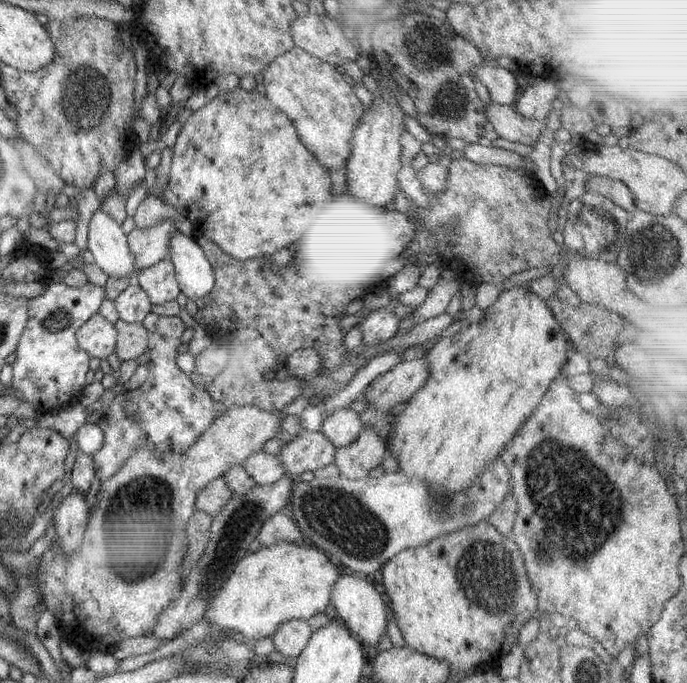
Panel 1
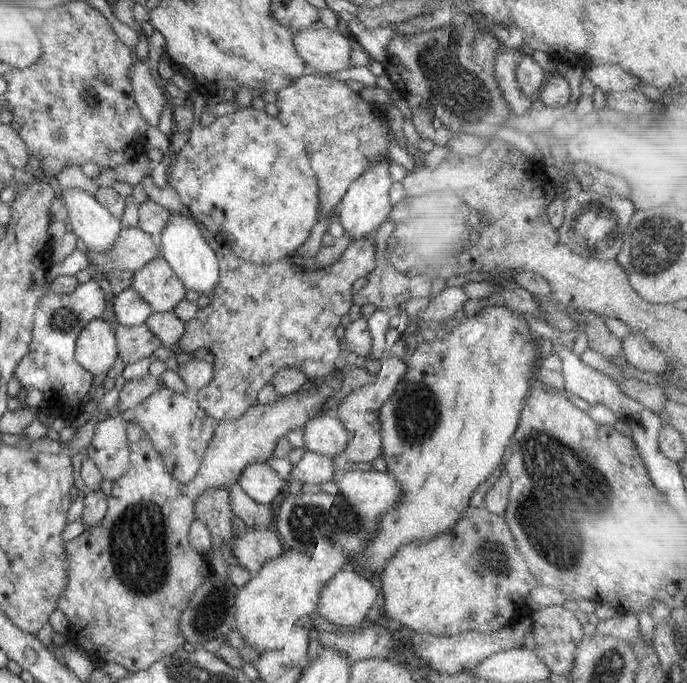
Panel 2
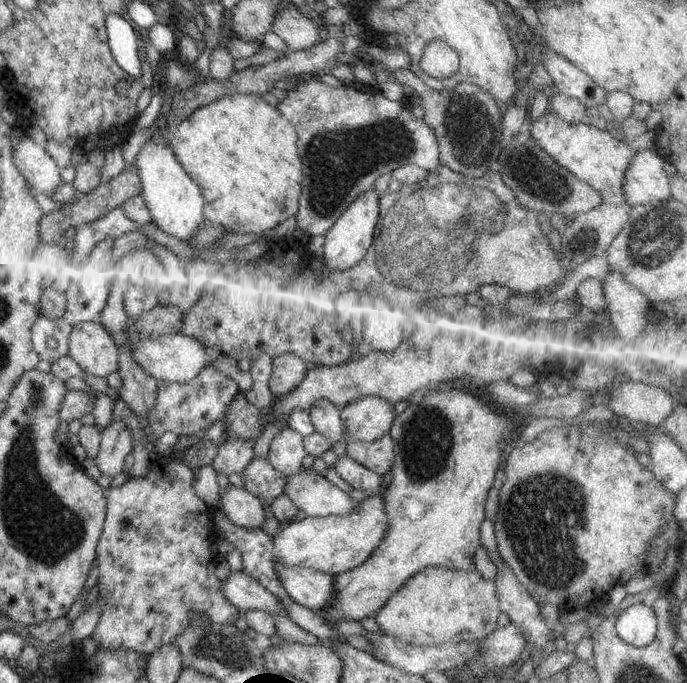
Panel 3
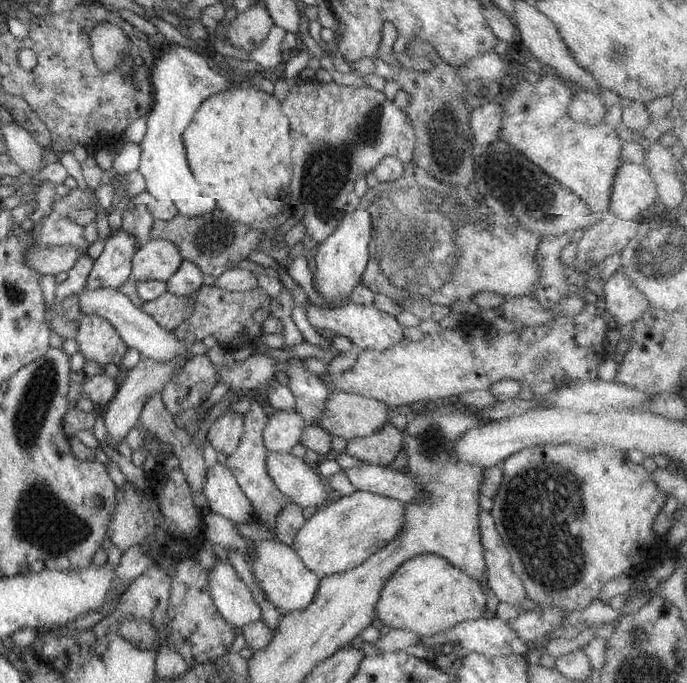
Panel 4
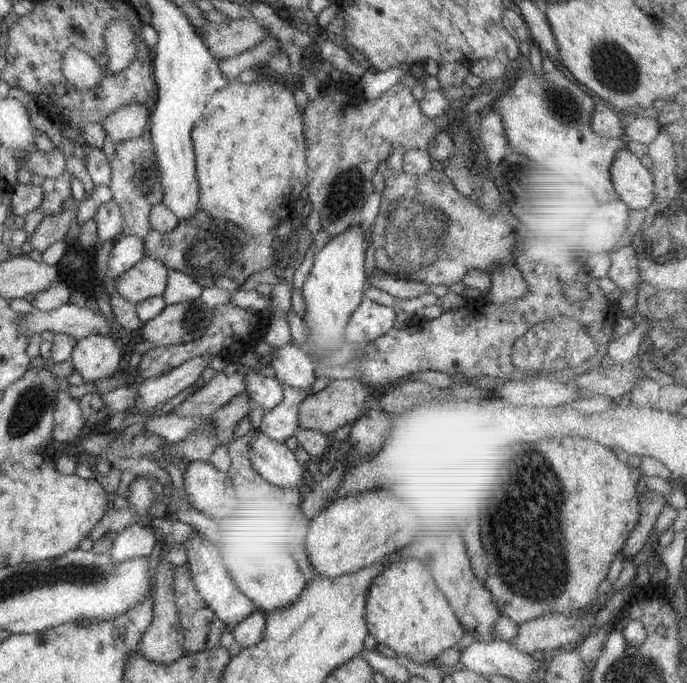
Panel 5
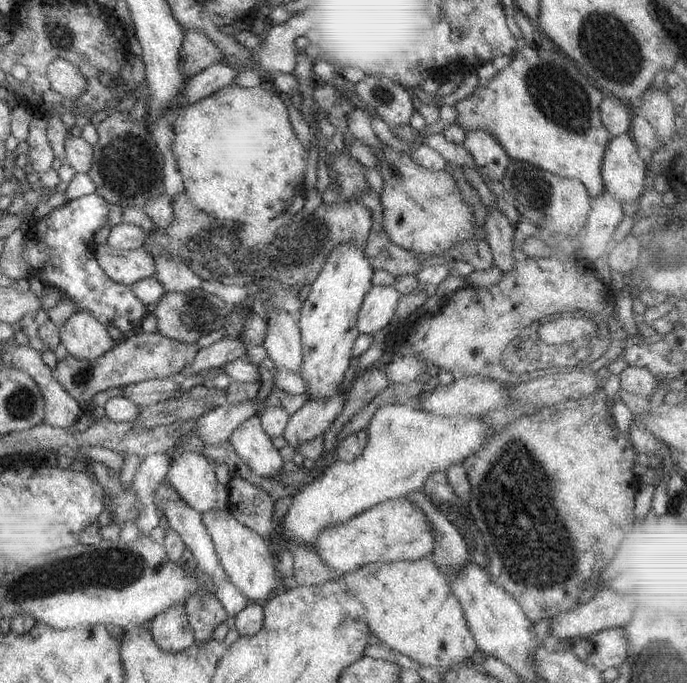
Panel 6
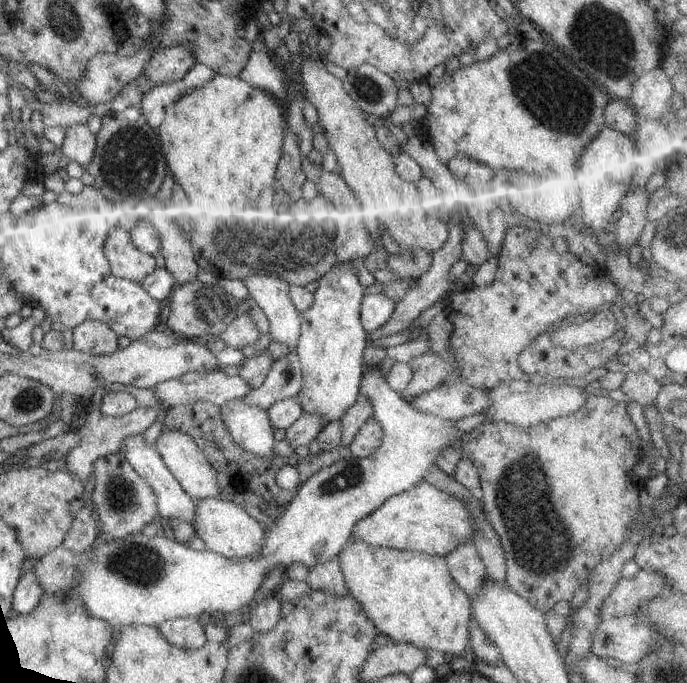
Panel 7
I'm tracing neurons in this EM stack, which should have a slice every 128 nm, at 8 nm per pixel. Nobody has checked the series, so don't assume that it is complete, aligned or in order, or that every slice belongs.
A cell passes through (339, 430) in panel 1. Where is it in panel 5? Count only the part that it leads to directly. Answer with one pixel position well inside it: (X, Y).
(294, 368)

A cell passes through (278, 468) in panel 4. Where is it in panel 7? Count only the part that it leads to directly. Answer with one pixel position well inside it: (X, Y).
(250, 428)

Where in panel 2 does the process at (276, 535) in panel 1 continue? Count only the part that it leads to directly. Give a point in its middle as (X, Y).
(252, 549)

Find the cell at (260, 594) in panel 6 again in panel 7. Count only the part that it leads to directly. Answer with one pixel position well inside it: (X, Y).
(226, 529)

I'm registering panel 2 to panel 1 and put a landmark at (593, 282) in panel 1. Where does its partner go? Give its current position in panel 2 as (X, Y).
(588, 277)

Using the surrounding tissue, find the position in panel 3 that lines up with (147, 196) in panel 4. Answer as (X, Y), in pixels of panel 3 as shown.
(139, 195)

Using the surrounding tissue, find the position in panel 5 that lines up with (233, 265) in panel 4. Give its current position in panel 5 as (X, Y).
(229, 282)

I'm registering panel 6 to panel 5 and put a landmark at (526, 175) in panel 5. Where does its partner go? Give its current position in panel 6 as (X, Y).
(531, 172)

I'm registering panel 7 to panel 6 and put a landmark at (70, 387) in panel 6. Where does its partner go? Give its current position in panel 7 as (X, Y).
(77, 385)

